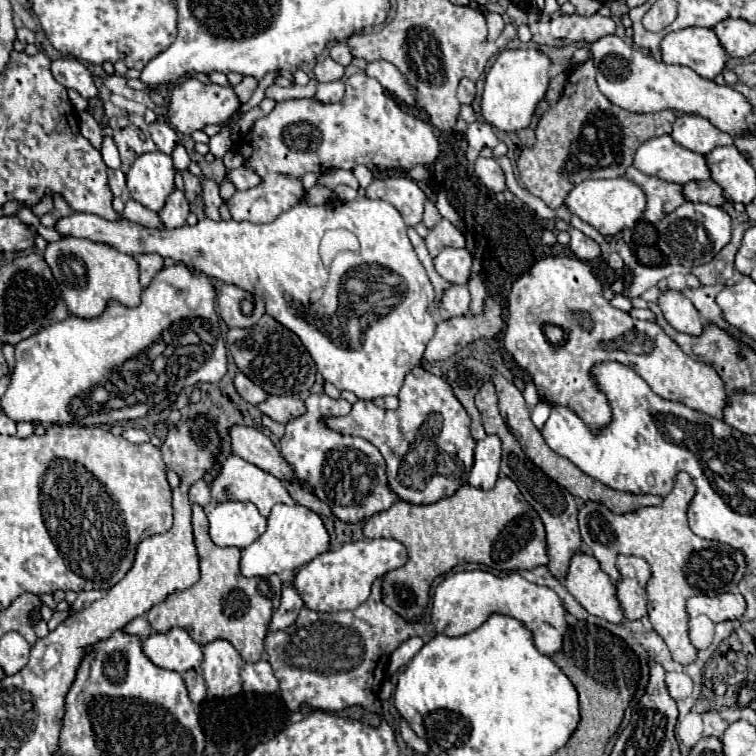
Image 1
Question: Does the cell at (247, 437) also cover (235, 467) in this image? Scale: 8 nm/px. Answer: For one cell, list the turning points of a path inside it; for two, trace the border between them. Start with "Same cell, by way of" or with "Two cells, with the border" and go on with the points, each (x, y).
Two cells, with the border (232, 453), (240, 456), (243, 460), (247, 460), (247, 462), (251, 462), (251, 464), (255, 464), (261, 470), (270, 472), (273, 476), (283, 481)

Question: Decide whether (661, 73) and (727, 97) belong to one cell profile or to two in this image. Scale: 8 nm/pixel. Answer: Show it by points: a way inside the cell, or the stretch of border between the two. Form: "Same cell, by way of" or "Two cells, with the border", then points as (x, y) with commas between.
Same cell, by way of (727, 95)

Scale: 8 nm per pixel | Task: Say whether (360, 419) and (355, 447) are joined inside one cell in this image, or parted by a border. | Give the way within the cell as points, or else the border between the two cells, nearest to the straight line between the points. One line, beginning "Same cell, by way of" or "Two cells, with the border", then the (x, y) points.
Two cells, with the border (351, 406), (349, 414), (327, 418), (325, 420), (326, 425), (341, 434), (364, 438), (379, 449), (386, 462), (389, 486), (397, 494), (398, 499)

